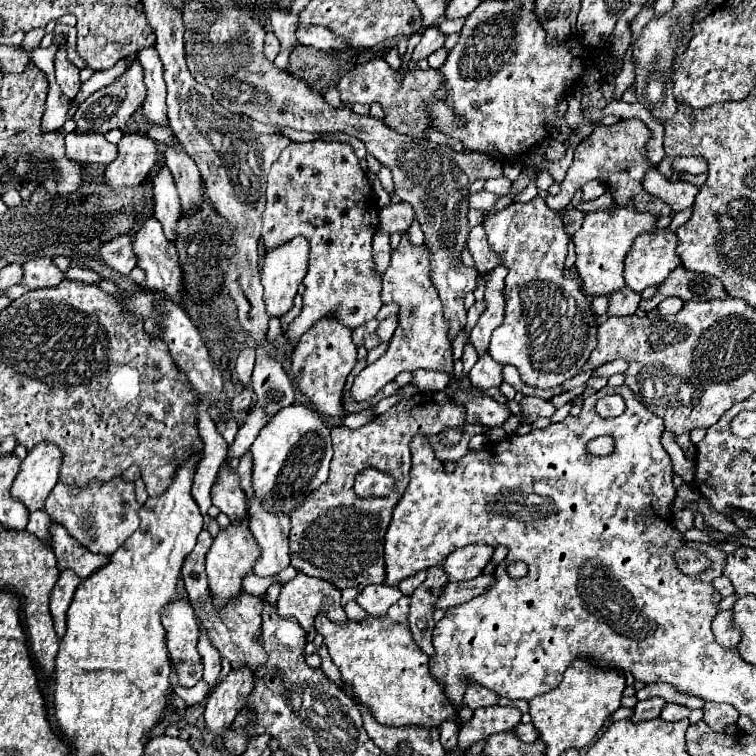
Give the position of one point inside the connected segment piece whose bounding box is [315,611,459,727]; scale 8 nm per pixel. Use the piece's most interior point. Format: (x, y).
(377, 657)

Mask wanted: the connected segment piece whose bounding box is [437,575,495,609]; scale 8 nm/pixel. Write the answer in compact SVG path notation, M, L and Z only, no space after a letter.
M479 575L477 579L471 581L461 581L461 583L449 583L445 585L443 595L439 597L437 609L449 609L461 603L467 603L469 599L483 595L489 587L493 587L495 575Z

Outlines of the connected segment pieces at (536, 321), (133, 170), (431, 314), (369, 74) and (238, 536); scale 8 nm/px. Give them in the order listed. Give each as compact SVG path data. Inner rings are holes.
M535 197L529 203L511 203L497 215L487 217L483 227L489 245L497 255L503 257L503 265L509 271L505 279L505 319L503 325L493 331L489 355L501 365L515 365L521 373L523 383L527 385L541 389L557 387L567 379L575 377L581 371L581 367L589 361L593 347L597 347L597 317L591 311L591 301L587 307L587 297L583 295L577 279L563 277L563 261L569 243L569 237L563 229L563 221L555 211L547 207L547 203L541 197Z
M125 133L119 141L119 155L105 169L105 183L111 189L137 187L157 163L159 149L155 139L139 133Z
M403 235L399 247L391 255L391 265L387 267L383 275L383 291L381 291L383 303L399 303L399 325L391 337L391 345L387 353L377 359L375 363L369 363L353 381L351 385L351 399L361 403L371 397L375 397L389 381L393 381L401 371L417 371L417 369L433 369L433 371L445 371L453 373L453 349L451 339L447 335L449 327L443 317L443 307L437 295L437 289L433 287L429 279L429 249L427 247L415 247L409 243L409 237Z
M381 57L371 59L369 63L355 67L351 73L341 77L337 89L339 89L341 101L347 105L381 103L381 107L385 111L385 119L383 119L385 125L401 135L411 135L415 139L425 137L427 129L433 127L433 123L429 119L429 103L441 101L447 97L441 71L435 71L435 69L427 69L427 71L397 69L397 71L393 71Z
M231 521L225 529L219 531L219 535L213 539L213 545L207 553L207 563L205 563L215 607L223 607L233 597L237 597L237 593L241 591L243 577L253 571L253 563L259 559L259 553L261 549L257 547L257 541L253 539L245 521Z

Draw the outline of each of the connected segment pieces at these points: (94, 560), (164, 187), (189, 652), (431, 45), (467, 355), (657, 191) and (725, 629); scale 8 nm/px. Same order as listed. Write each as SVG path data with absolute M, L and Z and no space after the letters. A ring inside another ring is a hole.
M53 523L51 547L53 547L55 555L57 555L59 569L75 569L75 573L81 579L87 579L93 573L91 569L105 567L105 563L109 563L109 559L111 559L109 555L93 555L93 553L89 553L59 523Z
M163 165L153 179L153 193L155 193L155 219L163 225L165 237L175 243L177 241L177 223L181 217L179 195L173 183L169 169Z
M175 599L171 603L167 603L167 607L161 609L161 623L167 631L165 641L167 641L167 649L169 655L177 667L177 675L179 675L179 683L185 687L193 687L201 677L203 677L203 663L201 663L201 655L197 651L197 639L201 635L193 607L189 601L185 599Z
M437 27L425 29L421 43L419 43L419 45L415 47L415 51L413 51L413 61L427 59L431 53L435 53L437 49L441 49L443 45L445 45L445 35L443 35Z
M467 343L465 345L465 353L463 353L463 373L461 373L461 377L467 377L469 375L469 371L471 371L471 367L475 365L475 361L477 361L477 353L473 353L475 349L473 349L473 345L471 343Z
M653 167L651 171L645 173L643 179L643 187L649 195L655 195L659 199L663 199L673 211L683 211L687 207L693 205L695 195L697 195L697 187L685 181L669 181L665 179L657 167Z
M721 611L713 621L713 635L727 649L735 649L741 639L739 631L731 623L731 617L733 617L733 611Z

